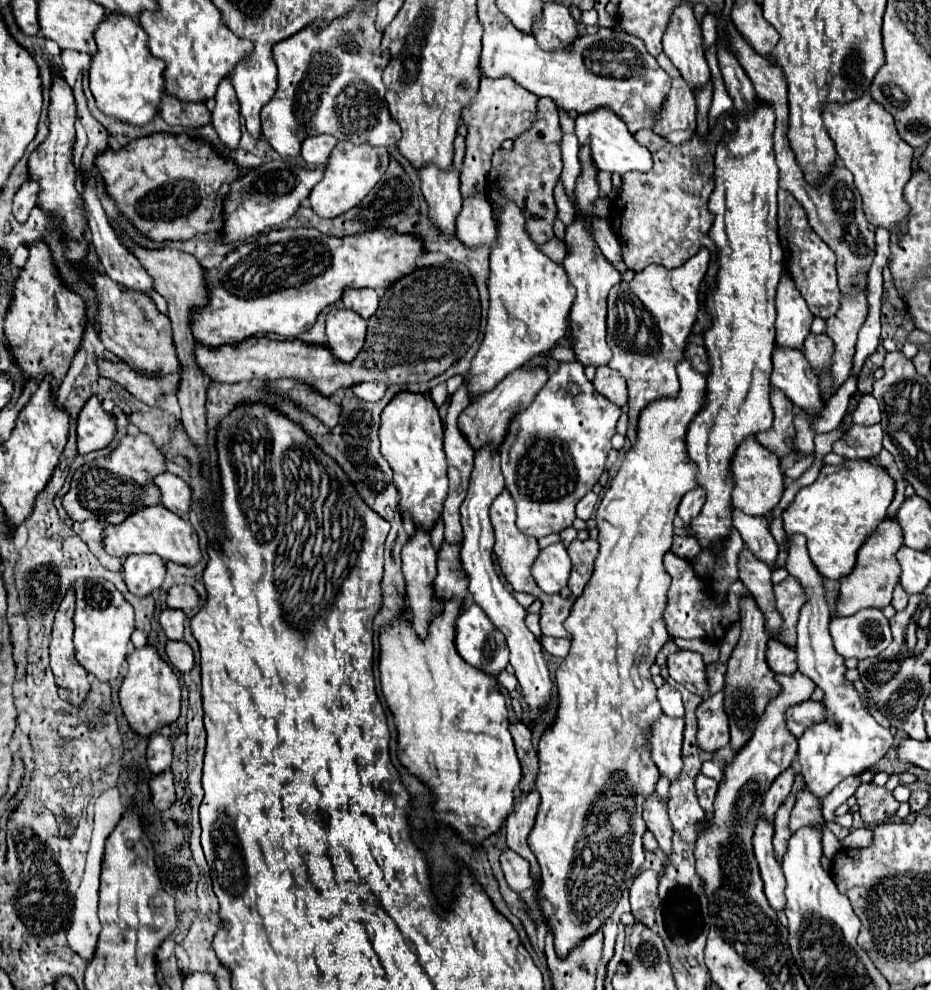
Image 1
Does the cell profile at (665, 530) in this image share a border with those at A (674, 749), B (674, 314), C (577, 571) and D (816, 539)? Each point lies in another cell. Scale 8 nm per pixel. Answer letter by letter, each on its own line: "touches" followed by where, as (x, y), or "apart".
A: touches (649, 744)
B: touches (657, 399)
C: touches (592, 570)
D: apart

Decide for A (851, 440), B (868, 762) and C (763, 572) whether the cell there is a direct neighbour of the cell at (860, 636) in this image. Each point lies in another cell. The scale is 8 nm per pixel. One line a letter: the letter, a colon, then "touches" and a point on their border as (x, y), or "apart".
A: apart
B: touches (832, 640)
C: apart

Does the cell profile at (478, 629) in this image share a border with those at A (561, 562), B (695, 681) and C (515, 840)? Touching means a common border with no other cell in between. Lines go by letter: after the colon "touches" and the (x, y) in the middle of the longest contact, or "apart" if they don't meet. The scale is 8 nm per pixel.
A: apart
B: apart
C: touches (511, 810)

